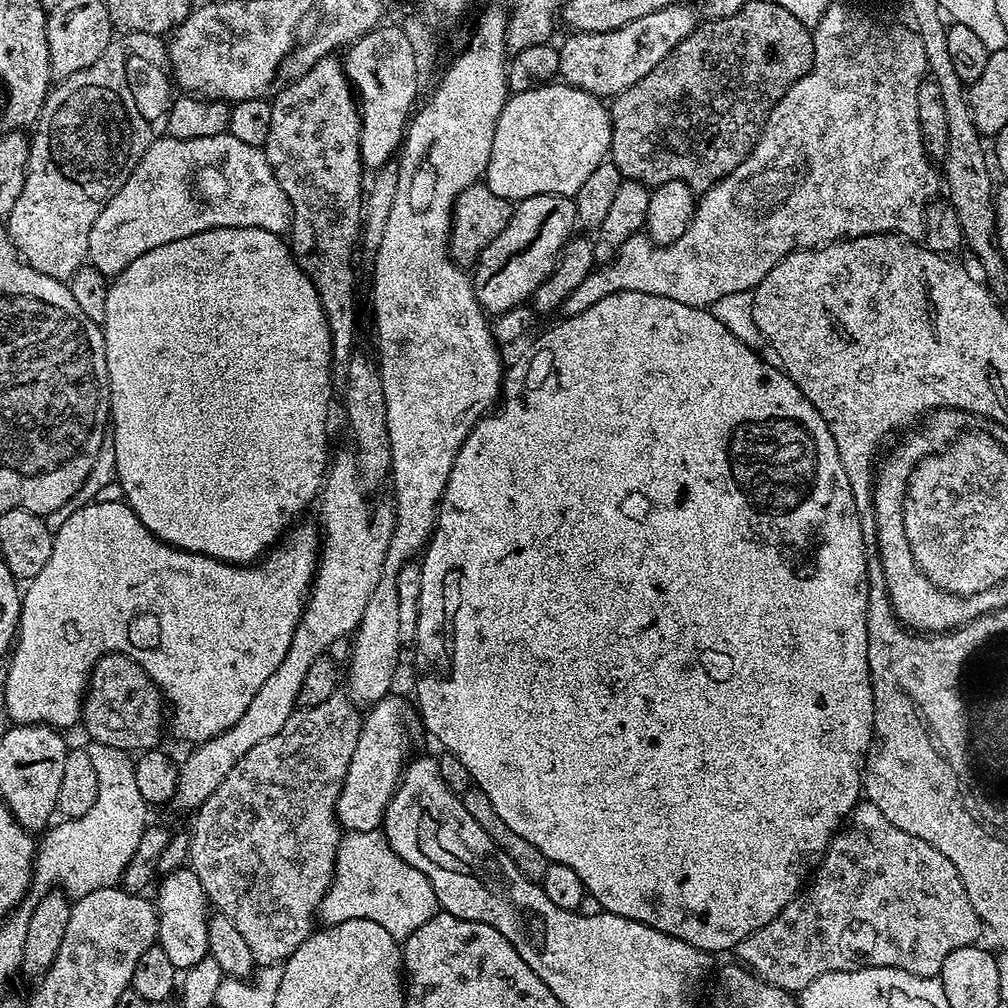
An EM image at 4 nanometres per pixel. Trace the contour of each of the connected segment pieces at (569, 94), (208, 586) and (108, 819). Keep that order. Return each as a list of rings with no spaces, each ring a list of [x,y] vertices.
[[[563,82],[543,84],[541,88],[509,95],[504,103],[498,126],[494,130],[494,146],[490,146],[490,162],[486,183],[498,198],[519,202],[542,194],[575,197],[576,191],[594,174],[599,164],[609,159],[612,150],[612,114],[605,101]]]
[[[106,499],[75,510],[74,514],[63,523],[62,528],[53,535],[50,562],[42,566],[42,571],[33,580],[27,581],[20,605],[20,618],[64,618],[64,624],[88,624],[88,632],[96,632],[96,640],[88,640],[88,648],[108,648],[112,652],[120,652],[123,656],[139,662],[146,670],[146,674],[150,674],[153,682],[160,687],[165,701],[170,705],[171,731],[173,728],[182,739],[189,740],[189,745],[199,746],[210,738],[230,730],[230,726],[234,726],[234,722],[238,722],[238,718],[246,714],[246,706],[254,702],[254,694],[262,690],[266,678],[270,678],[270,674],[274,674],[274,670],[282,666],[282,658],[286,658],[286,650],[290,650],[294,630],[308,602],[308,593],[312,590],[312,580],[318,567],[318,553],[322,547],[321,533],[315,527],[312,529],[310,525],[301,523],[293,527],[255,566],[228,564],[225,560],[215,560],[164,543],[150,530],[146,530],[146,526],[142,526],[138,514],[134,514],[130,505],[119,499],[118,501]]]
[[[93,743],[87,751],[98,773],[98,802],[94,802],[82,818],[64,818],[59,821],[61,824],[53,823],[38,844],[39,851],[48,855],[44,868],[49,878],[57,880],[61,884],[57,885],[72,898],[85,896],[99,888],[113,887],[123,877],[144,836],[144,819],[150,812],[142,798],[142,790],[138,790],[136,765],[129,753],[98,743]]]

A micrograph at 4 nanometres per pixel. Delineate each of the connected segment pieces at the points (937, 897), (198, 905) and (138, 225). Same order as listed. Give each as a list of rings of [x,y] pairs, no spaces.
[[[861,802],[832,837],[807,887],[797,892],[766,926],[742,938],[735,946],[734,955],[739,963],[751,968],[754,975],[798,994],[810,986],[814,978],[831,972],[846,972],[850,966],[897,968],[915,976],[939,977],[946,957],[954,954],[954,950],[976,944],[980,932],[980,915],[970,906],[966,886],[962,886],[954,862],[950,862],[942,850],[934,850],[930,842],[922,842],[922,838],[898,830],[878,806]]]
[[[185,866],[165,875],[159,881],[160,893],[154,896],[158,917],[158,944],[166,950],[178,970],[193,968],[208,955],[208,922],[210,901],[198,874]]]
[[[228,132],[206,138],[179,140],[167,134],[153,139],[146,154],[134,166],[134,174],[126,178],[122,190],[106,202],[98,214],[94,226],[90,226],[88,260],[104,276],[116,277],[134,258],[142,258],[166,242],[178,242],[190,234],[198,234],[215,228],[261,228],[284,234],[292,226],[292,207],[278,186],[278,178],[266,158],[263,148],[255,148],[246,142],[238,142]]]

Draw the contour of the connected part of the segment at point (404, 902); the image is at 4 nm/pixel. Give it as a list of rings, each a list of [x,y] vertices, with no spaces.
[[[383,831],[350,832],[341,839],[336,856],[336,879],[328,888],[318,913],[325,925],[369,920],[378,922],[378,926],[386,926],[397,942],[403,942],[437,911],[434,886],[426,874],[400,858],[388,844]]]

